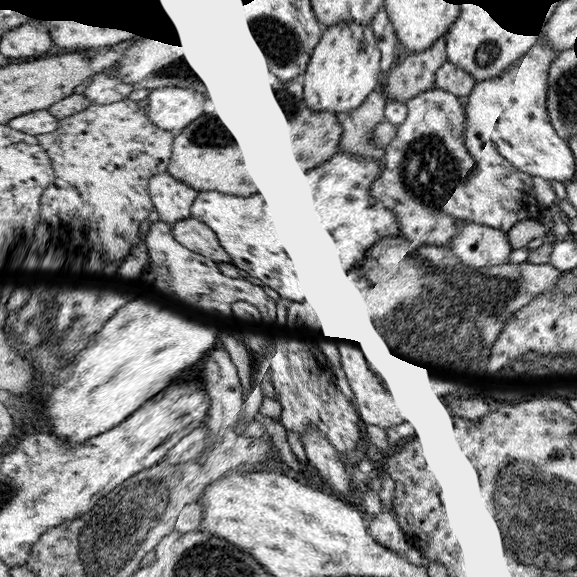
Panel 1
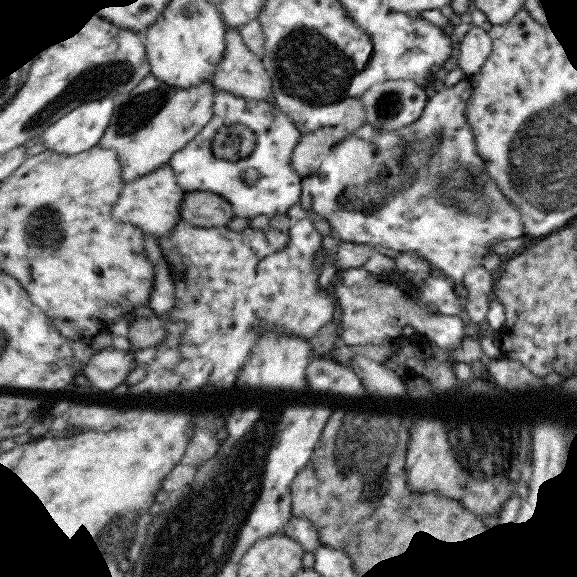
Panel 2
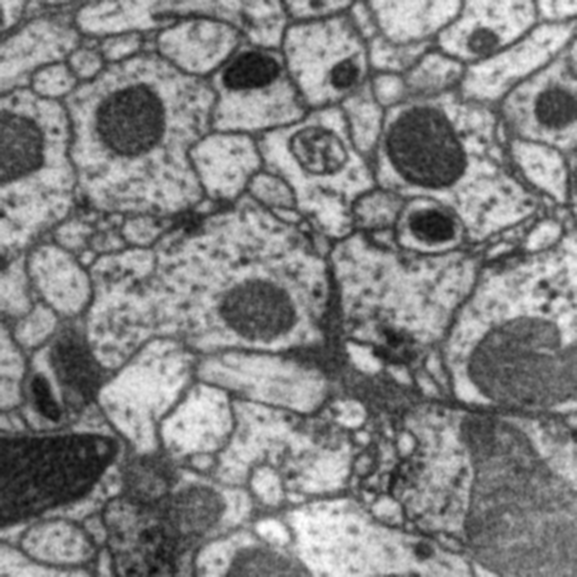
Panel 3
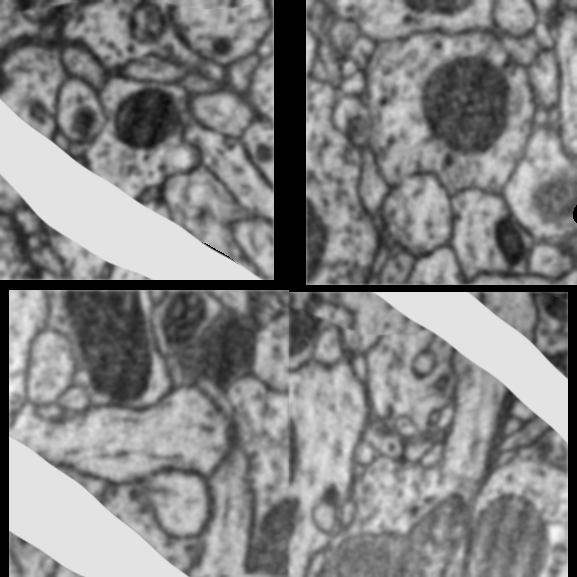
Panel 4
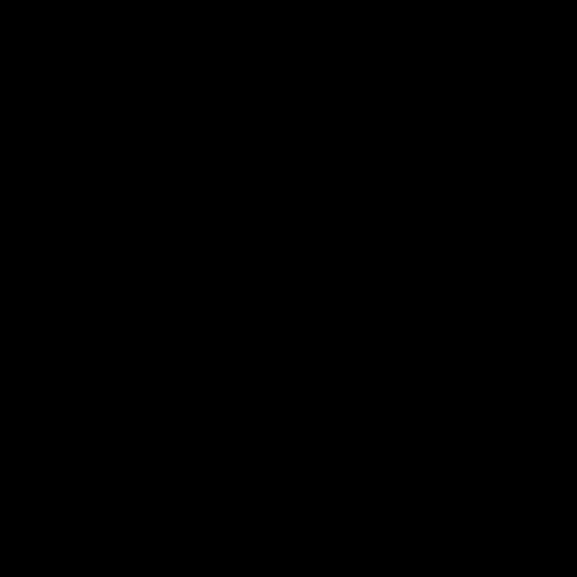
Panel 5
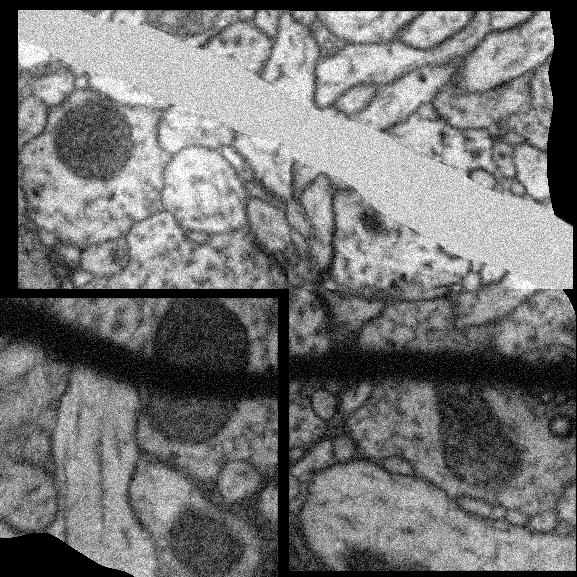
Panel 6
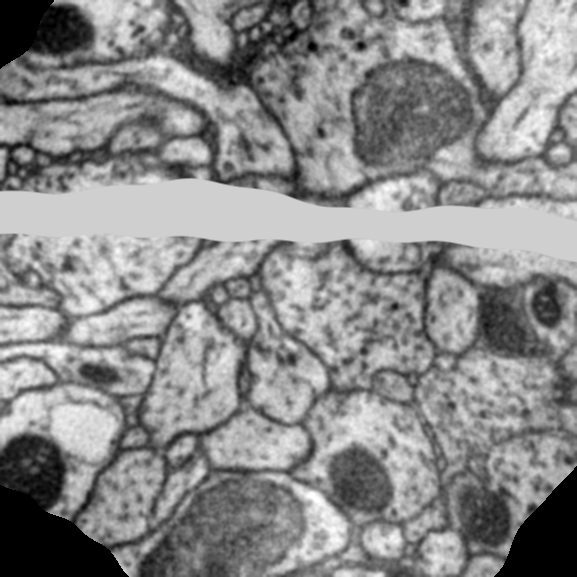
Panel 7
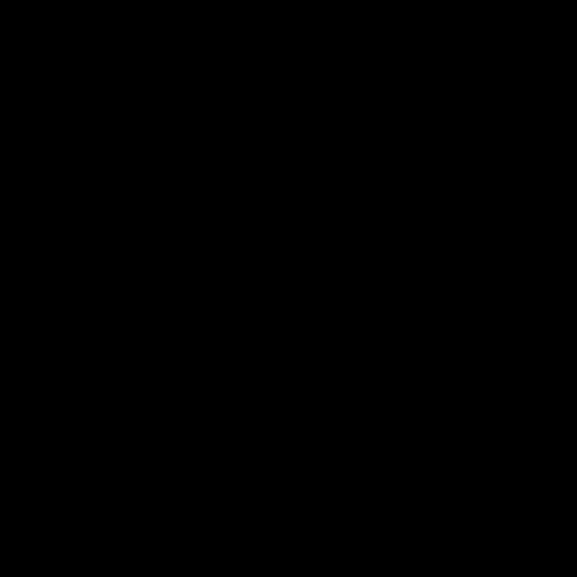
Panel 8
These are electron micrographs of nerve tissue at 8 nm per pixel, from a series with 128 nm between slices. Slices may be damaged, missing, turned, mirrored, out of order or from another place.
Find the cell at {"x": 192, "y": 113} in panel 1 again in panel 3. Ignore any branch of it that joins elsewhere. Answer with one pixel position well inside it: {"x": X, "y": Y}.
{"x": 200, "y": 46}

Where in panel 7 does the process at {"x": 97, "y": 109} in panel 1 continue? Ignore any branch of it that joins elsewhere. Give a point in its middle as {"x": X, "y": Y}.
{"x": 376, "y": 458}

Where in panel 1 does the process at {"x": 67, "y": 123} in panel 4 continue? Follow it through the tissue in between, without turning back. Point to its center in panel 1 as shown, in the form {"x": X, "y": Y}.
{"x": 479, "y": 246}

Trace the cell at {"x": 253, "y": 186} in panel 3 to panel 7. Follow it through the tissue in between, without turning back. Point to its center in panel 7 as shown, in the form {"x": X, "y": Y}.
{"x": 236, "y": 314}

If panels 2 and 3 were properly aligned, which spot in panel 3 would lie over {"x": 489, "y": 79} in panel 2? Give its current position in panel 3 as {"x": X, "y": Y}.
{"x": 535, "y": 268}

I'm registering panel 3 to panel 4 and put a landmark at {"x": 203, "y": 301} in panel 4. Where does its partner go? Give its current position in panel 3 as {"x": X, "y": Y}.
{"x": 26, "y": 371}

